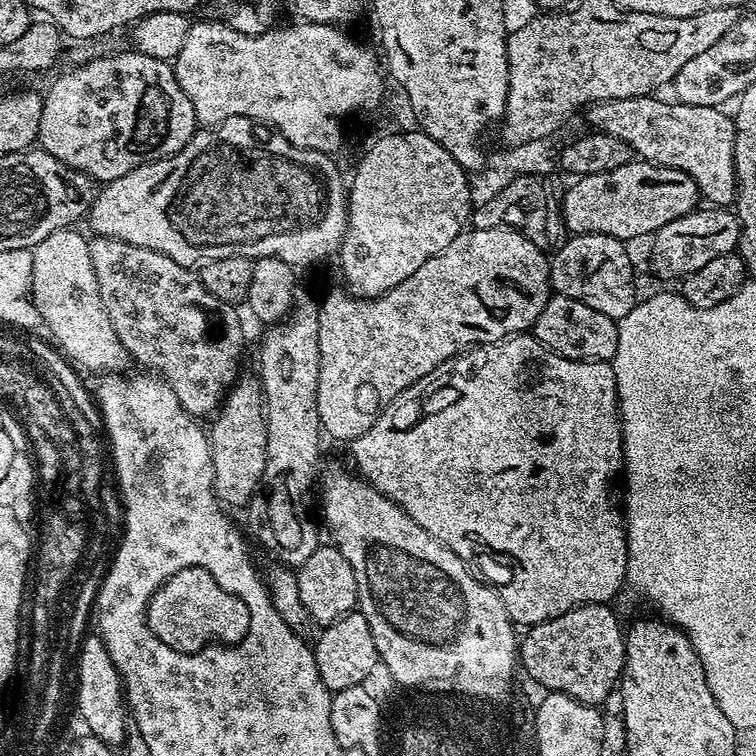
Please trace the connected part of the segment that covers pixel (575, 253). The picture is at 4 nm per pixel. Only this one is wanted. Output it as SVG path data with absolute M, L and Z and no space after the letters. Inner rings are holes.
M606 234L569 235L551 253L550 256L550 288L553 293L570 298L578 298L578 302L586 302L593 310L606 314L606 318L620 321L630 314L630 310L638 303L636 296L636 280L632 277L632 256L628 253L629 245L625 241Z

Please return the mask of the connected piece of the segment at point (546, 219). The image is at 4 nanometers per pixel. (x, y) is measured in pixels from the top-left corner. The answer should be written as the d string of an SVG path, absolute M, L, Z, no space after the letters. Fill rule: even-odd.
M518 175L509 179L491 200L475 205L470 217L472 228L490 230L491 228L512 228L520 232L534 246L552 250L565 239L564 213L562 200L552 189L551 179L544 176Z

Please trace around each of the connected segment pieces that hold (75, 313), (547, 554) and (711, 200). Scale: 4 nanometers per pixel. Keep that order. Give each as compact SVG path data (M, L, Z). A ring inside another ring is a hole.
M75 227L54 230L54 234L49 234L36 244L39 249L36 252L36 302L57 339L60 339L68 352L75 355L75 365L81 369L89 368L95 374L120 374L130 364L130 357L118 334L114 334L106 306L102 306L102 290L98 290L98 274L94 274L94 262L90 258L89 237L76 231L80 230Z
M532 334L507 336L505 340L493 344L478 344L477 347L479 351L466 360L468 364L464 362L464 366L476 366L476 378L474 374L468 374L472 376L472 382L476 382L474 384L476 394L470 396L474 398L474 402L456 402L458 398L454 392L456 390L454 378L458 378L458 374L444 380L443 366L440 366L438 378L436 374L426 374L426 378L402 390L398 398L394 398L392 405L380 413L374 426L366 430L366 434L351 441L353 460L351 463L355 471L383 496L393 500L402 510L406 510L406 514L410 514L410 518L414 518L414 522L418 522L418 526L426 530L426 534L438 538L438 542L454 550L454 554L458 554L465 562L471 562L475 571L487 583L498 589L513 624L517 626L541 624L583 604L612 602L619 594L620 587L623 589L626 584L624 575L628 565L628 537L624 531L621 488L624 471L624 432L620 429L620 403L611 363L606 360L571 360L559 356L557 352L551 352L549 348L544 347ZM488 356L494 358L494 374L486 374L484 366Z
M655 95L635 96L603 100L587 109L589 129L605 132L614 138L622 138L639 159L649 160L652 164L670 166L682 170L694 178L700 188L700 195L709 205L732 206L736 202L736 163L734 162L734 138L736 125L733 117L724 113L723 107L690 106L668 100L656 100Z

